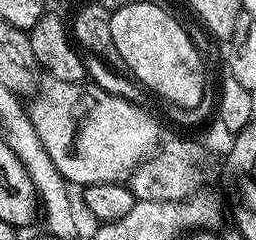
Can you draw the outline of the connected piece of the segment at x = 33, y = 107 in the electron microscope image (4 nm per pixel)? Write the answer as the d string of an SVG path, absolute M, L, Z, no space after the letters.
M53 81L53 90L46 97L37 97L27 105L30 122L47 147L51 163L73 187L121 181L158 144L157 125L139 106L97 85L88 85Z

